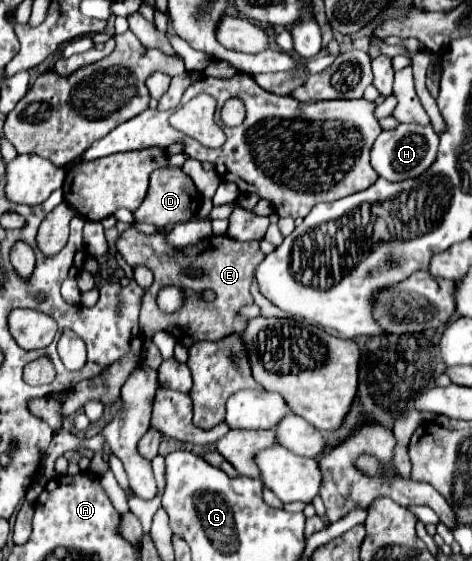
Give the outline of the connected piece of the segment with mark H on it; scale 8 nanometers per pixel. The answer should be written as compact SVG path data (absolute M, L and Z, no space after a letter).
M401 123L397 129L381 131L371 147L371 167L389 181L403 181L415 175L421 175L437 155L439 137L433 131L433 125L419 125L419 123Z

